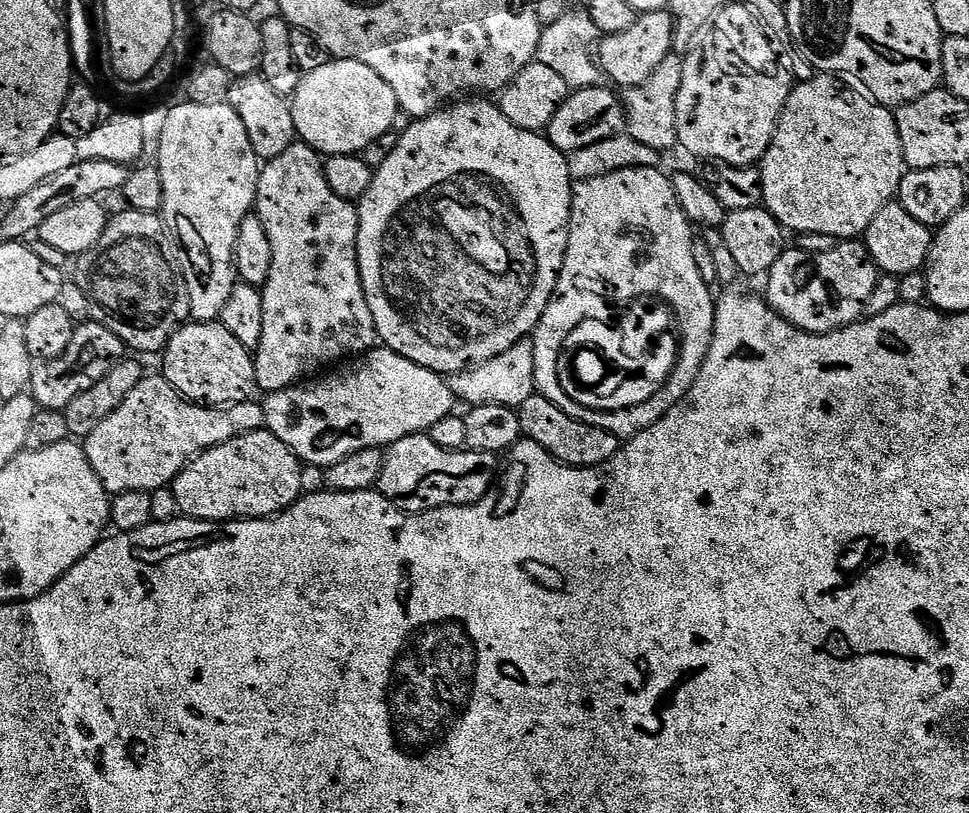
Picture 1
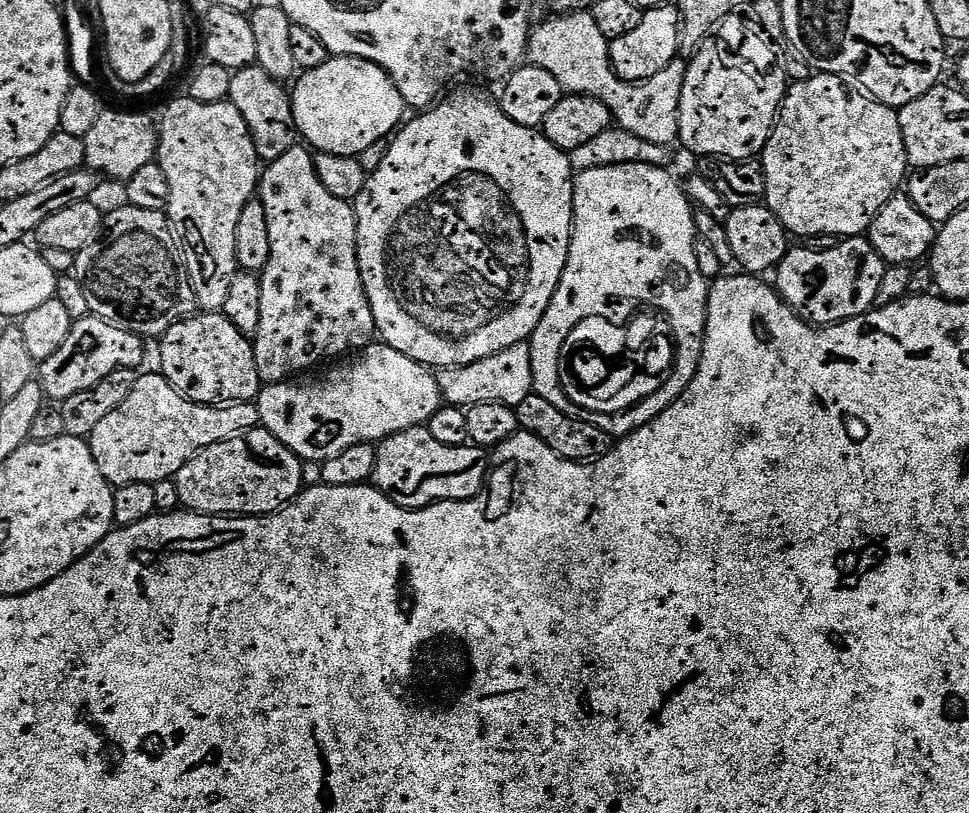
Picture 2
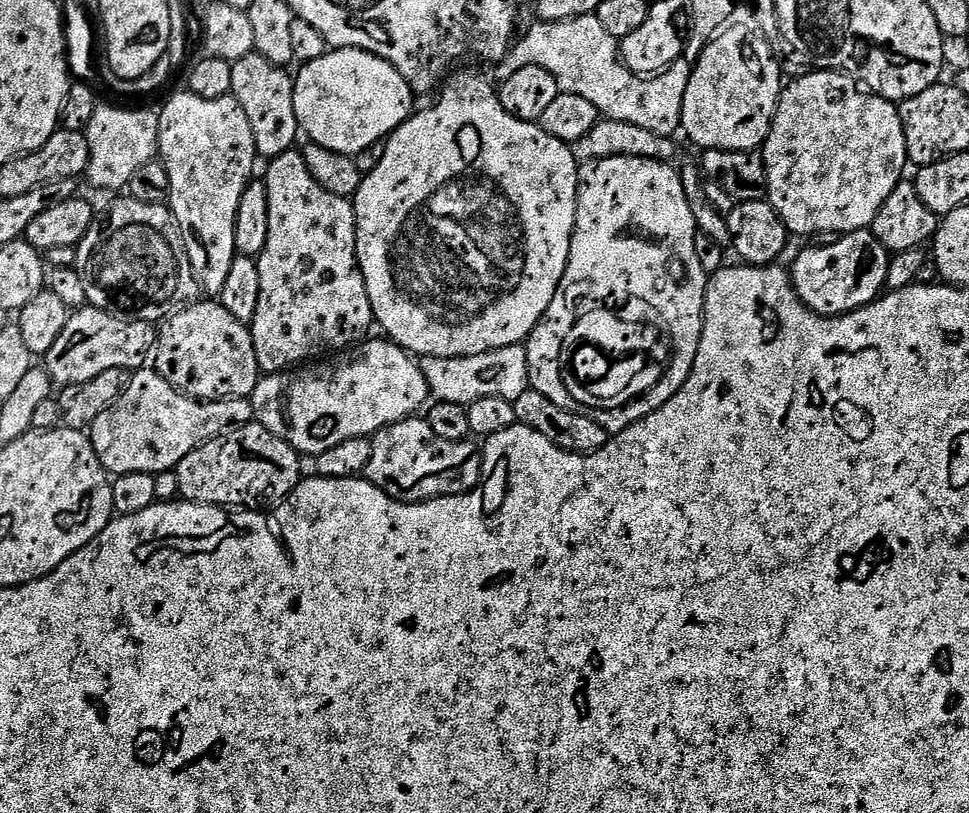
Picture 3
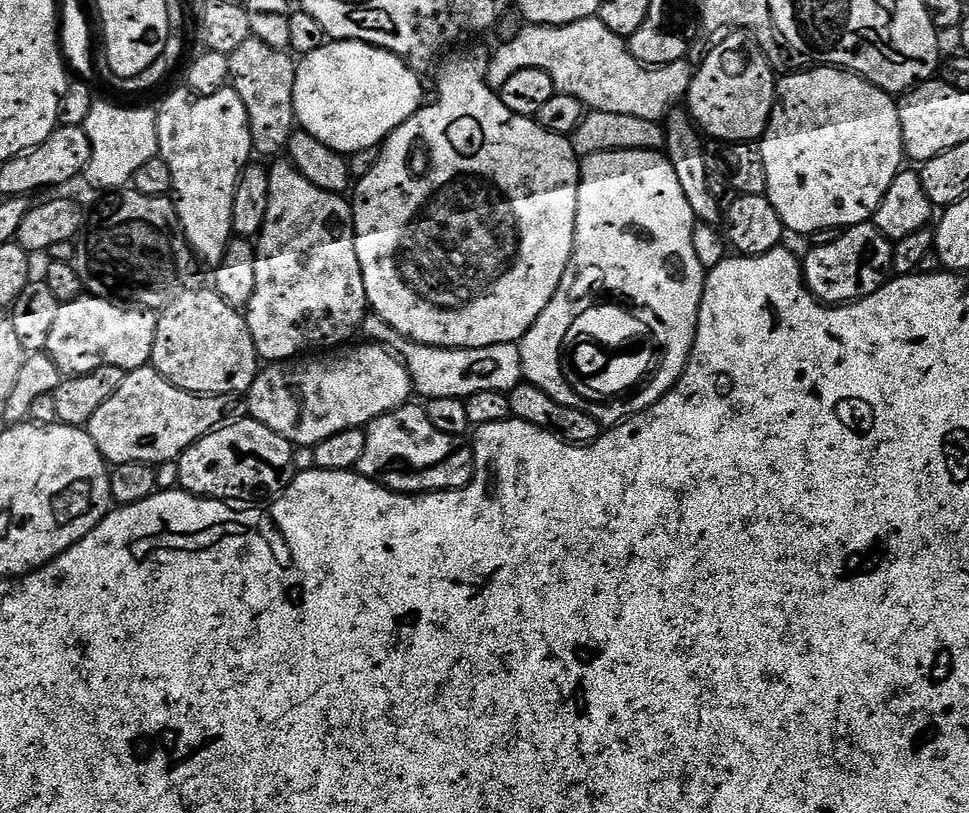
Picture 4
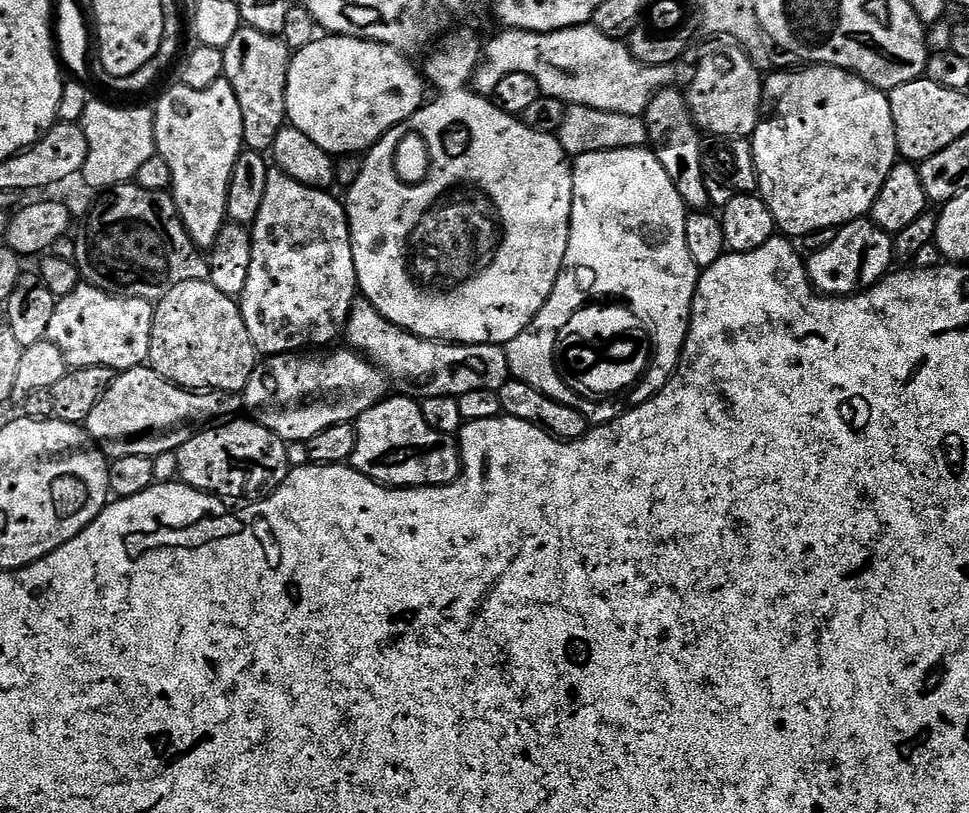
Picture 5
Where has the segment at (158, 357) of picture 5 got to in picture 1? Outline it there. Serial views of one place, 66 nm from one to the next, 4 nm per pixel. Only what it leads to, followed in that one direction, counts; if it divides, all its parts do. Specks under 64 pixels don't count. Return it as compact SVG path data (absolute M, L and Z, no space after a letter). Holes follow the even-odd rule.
M189 322L180 328L169 338L168 346L162 353L164 369L162 375L169 380L176 391L185 400L191 400L193 404L205 406L227 406L230 404L246 404L257 395L256 387L256 361L253 353L242 342L226 330L226 326L219 322Z

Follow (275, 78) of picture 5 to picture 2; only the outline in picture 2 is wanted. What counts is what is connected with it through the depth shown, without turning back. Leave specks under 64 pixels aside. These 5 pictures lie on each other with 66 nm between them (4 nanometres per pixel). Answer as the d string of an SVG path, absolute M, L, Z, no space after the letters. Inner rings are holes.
M259 66L235 69L232 73L228 100L238 110L238 114L242 114L261 161L277 160L282 158L282 154L286 154L286 150L297 147L298 133L289 89L281 81L266 74L266 70L262 70Z

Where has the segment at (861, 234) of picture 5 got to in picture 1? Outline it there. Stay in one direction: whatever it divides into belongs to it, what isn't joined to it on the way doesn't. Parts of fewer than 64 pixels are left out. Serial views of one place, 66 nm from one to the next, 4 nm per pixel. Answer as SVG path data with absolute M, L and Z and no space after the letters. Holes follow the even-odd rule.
M859 239L837 243L836 248L829 252L801 252L799 247L792 246L782 253L778 262L774 262L774 266L766 273L766 299L783 320L788 320L803 332L837 332L864 316L864 307L870 294L874 294L877 279L878 269L868 252L868 246Z

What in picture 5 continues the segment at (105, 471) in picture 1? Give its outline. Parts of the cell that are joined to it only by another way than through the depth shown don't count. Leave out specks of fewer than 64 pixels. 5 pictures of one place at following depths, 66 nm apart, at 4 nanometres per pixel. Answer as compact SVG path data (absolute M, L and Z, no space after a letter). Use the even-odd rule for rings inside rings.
M150 366L132 368L117 375L102 394L98 406L90 410L86 431L105 457L151 456L175 453L197 432L241 415L242 400L231 392L209 392L179 388L163 380Z

